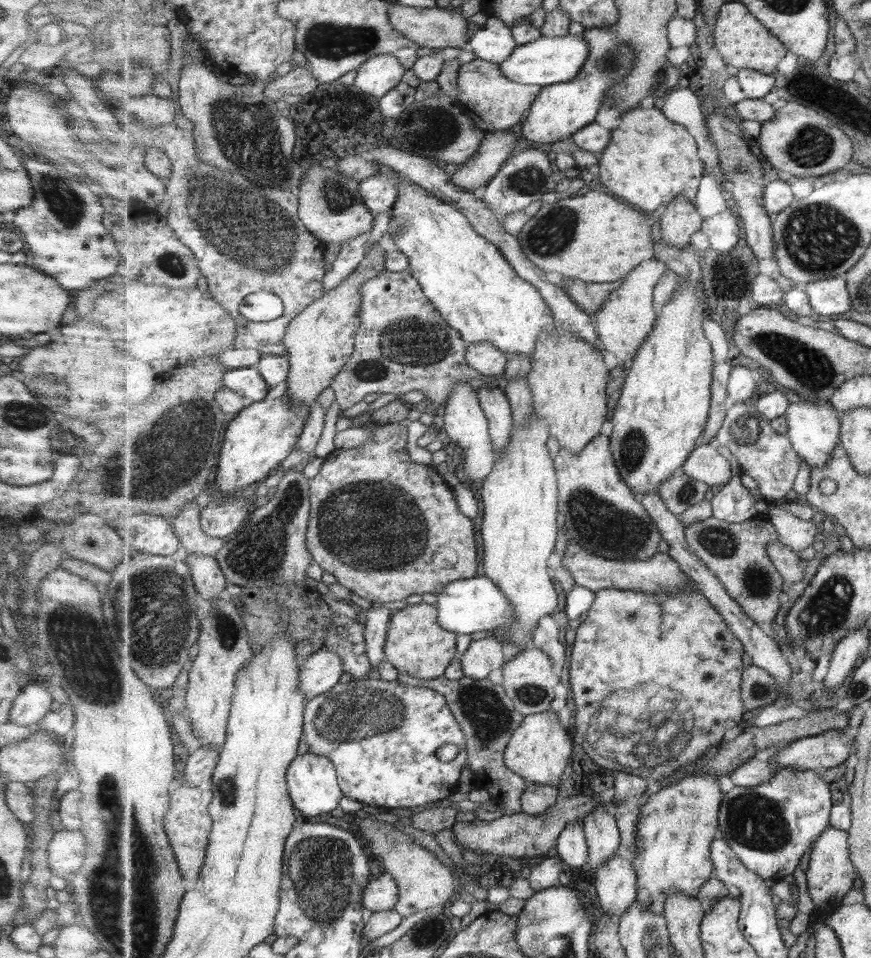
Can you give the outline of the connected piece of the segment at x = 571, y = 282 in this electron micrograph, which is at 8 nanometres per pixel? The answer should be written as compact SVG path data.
M562 278L559 286L569 291L571 299L581 306L581 309L589 315L594 316L599 313L599 309L607 304L607 299L615 292L615 289L621 287L623 282L599 283L599 282L583 282L575 278Z

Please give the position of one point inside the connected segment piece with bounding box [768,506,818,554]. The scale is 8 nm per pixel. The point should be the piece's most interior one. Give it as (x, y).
(798, 534)

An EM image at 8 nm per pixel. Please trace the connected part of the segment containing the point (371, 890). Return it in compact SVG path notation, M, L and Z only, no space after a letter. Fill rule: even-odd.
M382 871L379 878L372 880L371 885L364 891L362 904L369 913L383 910L394 910L400 900L399 886L395 878Z

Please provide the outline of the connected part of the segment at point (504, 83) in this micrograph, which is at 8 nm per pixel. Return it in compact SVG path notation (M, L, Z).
M478 57L460 67L457 83L459 83L457 104L473 120L477 128L486 133L493 130L518 129L542 90L542 86L538 84L523 84L507 79L500 64L486 62Z

